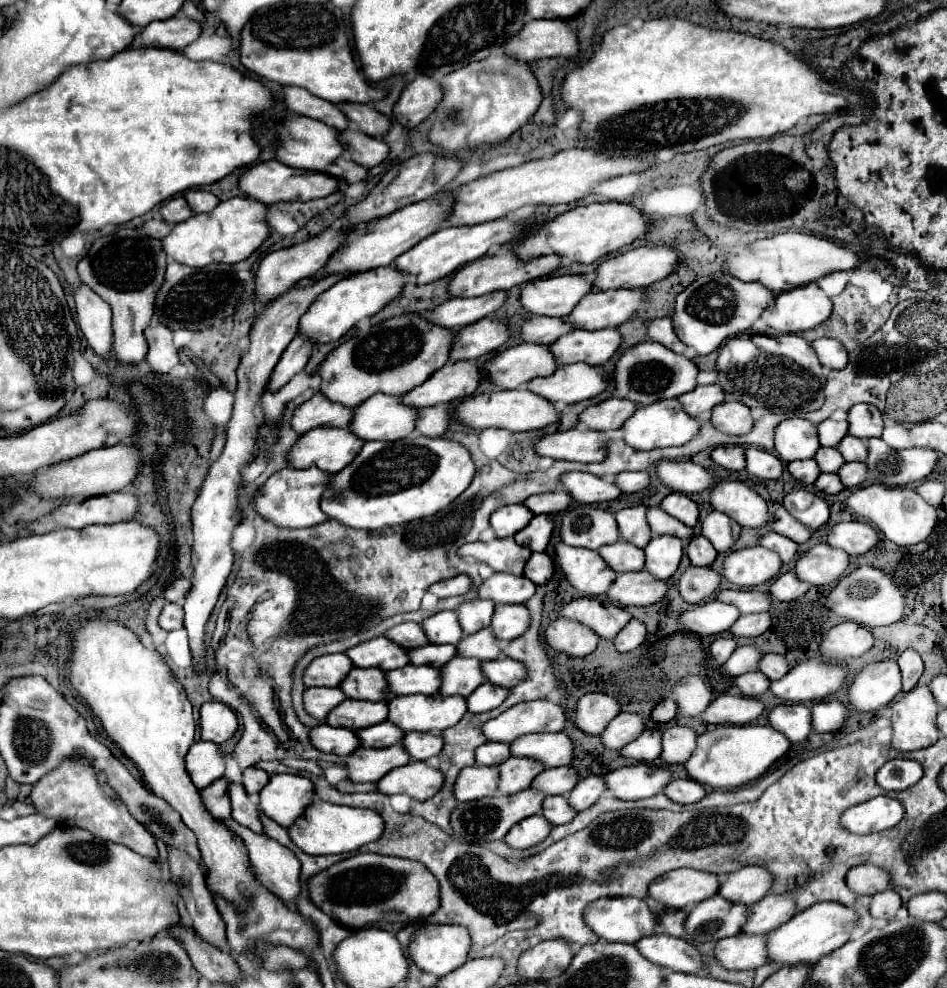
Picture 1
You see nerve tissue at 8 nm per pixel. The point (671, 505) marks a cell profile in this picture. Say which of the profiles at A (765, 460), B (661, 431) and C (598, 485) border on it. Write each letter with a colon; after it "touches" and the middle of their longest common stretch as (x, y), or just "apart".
A: apart
B: apart
C: apart

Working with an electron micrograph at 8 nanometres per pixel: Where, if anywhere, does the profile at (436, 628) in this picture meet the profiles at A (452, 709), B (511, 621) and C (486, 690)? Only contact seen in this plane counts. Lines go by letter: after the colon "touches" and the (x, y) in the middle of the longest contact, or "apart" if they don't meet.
A: apart
B: apart
C: apart

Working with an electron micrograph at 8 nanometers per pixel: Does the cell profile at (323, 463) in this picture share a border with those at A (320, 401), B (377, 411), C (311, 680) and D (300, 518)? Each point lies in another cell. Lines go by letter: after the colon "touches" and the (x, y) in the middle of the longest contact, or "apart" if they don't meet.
A: touches (324, 426)
B: touches (356, 435)
C: apart
D: touches (311, 466)

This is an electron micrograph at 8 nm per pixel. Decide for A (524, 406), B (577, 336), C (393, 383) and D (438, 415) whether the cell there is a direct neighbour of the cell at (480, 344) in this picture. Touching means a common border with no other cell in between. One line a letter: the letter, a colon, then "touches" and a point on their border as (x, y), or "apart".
A: apart
B: apart
C: touches (451, 346)
D: apart

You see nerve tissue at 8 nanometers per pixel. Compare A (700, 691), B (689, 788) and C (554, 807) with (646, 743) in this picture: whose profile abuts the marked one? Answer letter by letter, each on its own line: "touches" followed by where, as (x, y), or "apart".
A: apart
B: apart
C: apart

